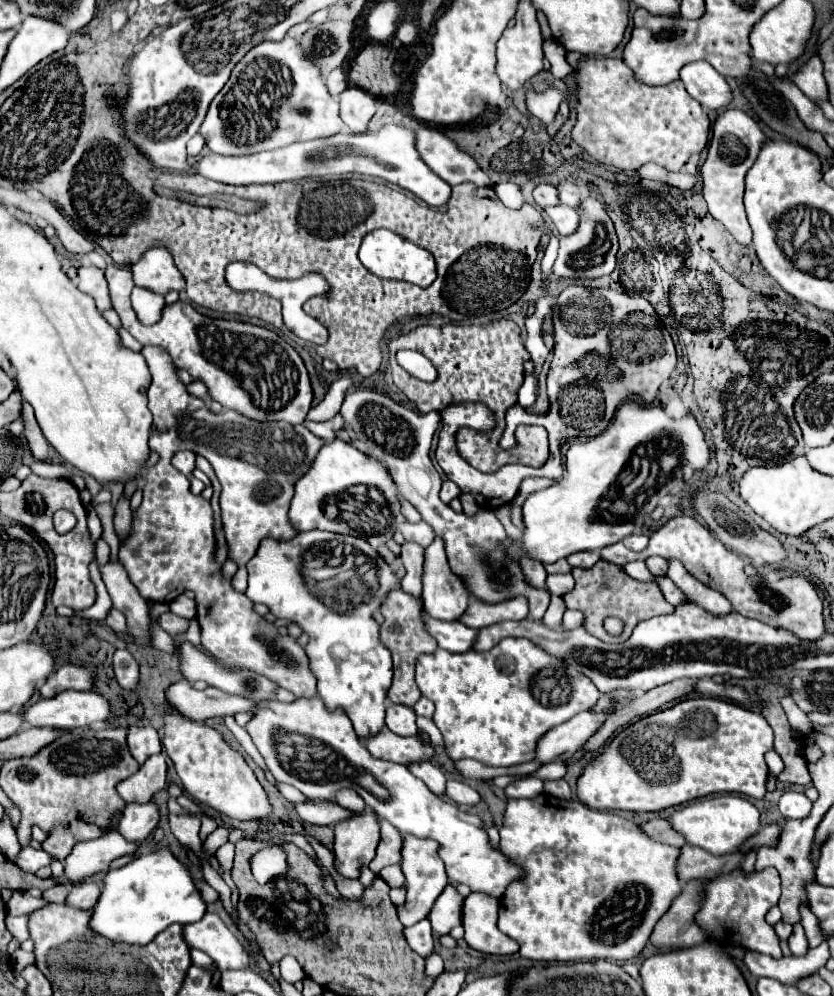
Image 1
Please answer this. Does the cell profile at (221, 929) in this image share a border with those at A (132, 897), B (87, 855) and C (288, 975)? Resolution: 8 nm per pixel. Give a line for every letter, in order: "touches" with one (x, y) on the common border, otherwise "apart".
A: touches (197, 920)
B: apart
C: apart

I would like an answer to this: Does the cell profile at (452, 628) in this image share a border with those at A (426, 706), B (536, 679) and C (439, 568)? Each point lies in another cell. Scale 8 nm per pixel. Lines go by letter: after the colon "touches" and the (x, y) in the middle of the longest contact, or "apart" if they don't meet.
A: apart
B: touches (453, 652)
C: touches (438, 618)

